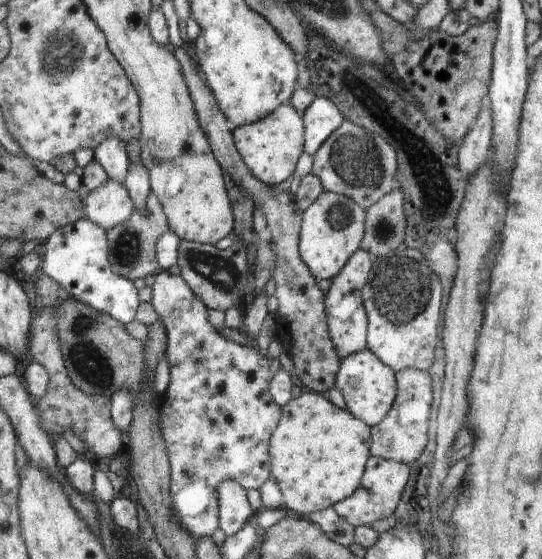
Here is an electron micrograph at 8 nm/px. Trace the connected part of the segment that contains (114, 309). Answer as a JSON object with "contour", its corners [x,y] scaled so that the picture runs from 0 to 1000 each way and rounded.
{"contour":[[[166,392],[118,401],[76,440],[81,472],[77,487],[96,492],[111,512],[140,538],[170,547],[179,556],[234,581],[249,569],[258,542],[247,506],[205,481],[197,460],[197,411]]]}

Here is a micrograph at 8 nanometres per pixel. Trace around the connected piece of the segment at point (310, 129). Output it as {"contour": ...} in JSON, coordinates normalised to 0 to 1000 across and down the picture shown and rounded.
{"contour":[[[581,172],[561,199],[561,218],[566,227],[561,272],[579,281],[594,265],[598,252],[633,222],[635,213],[625,191],[609,177]]]}

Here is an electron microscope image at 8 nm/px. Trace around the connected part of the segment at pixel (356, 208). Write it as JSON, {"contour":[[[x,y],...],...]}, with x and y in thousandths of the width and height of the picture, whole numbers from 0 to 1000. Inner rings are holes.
{"contour":[[[596,340],[594,347],[557,381],[552,456],[583,499],[616,497],[670,433],[675,379],[653,356]]]}

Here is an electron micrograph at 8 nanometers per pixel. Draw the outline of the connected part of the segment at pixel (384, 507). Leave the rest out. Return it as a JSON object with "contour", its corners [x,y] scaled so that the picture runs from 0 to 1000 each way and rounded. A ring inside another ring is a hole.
{"contour":[[[686,816],[686,826],[677,828],[679,848],[670,848],[672,869],[661,869],[646,889],[638,889],[613,905],[616,916],[651,943],[664,939],[685,943],[694,930],[725,923],[727,909],[731,909],[734,894],[742,891],[742,878],[749,873],[758,852],[758,834],[753,828],[692,816]]]}

